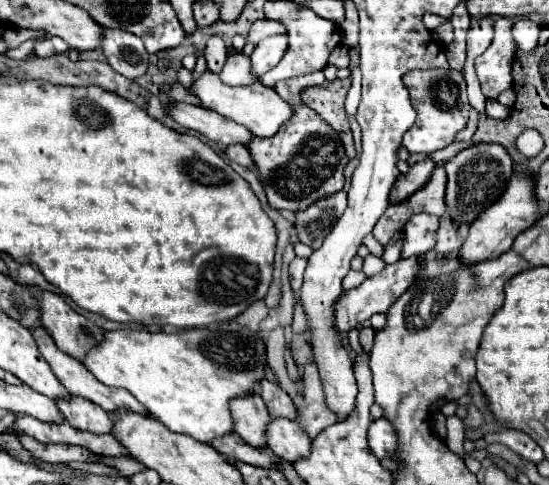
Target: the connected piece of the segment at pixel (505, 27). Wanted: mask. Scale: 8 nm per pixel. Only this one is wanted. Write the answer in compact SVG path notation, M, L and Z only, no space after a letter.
M495 17L493 29L495 37L487 51L475 59L477 77L481 81L481 91L485 97L497 99L499 93L513 85L511 61L515 53L515 41L511 37L513 23L501 23L501 17Z

